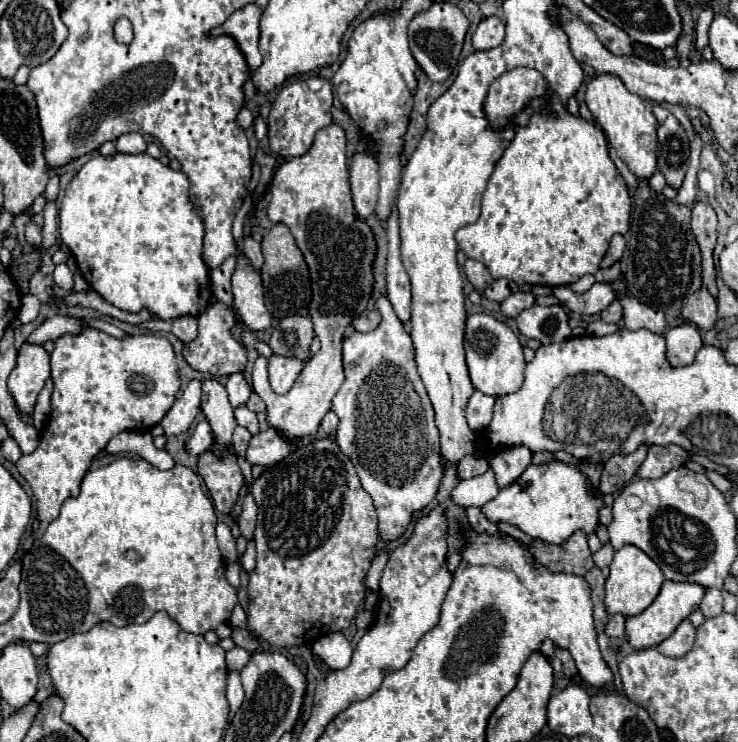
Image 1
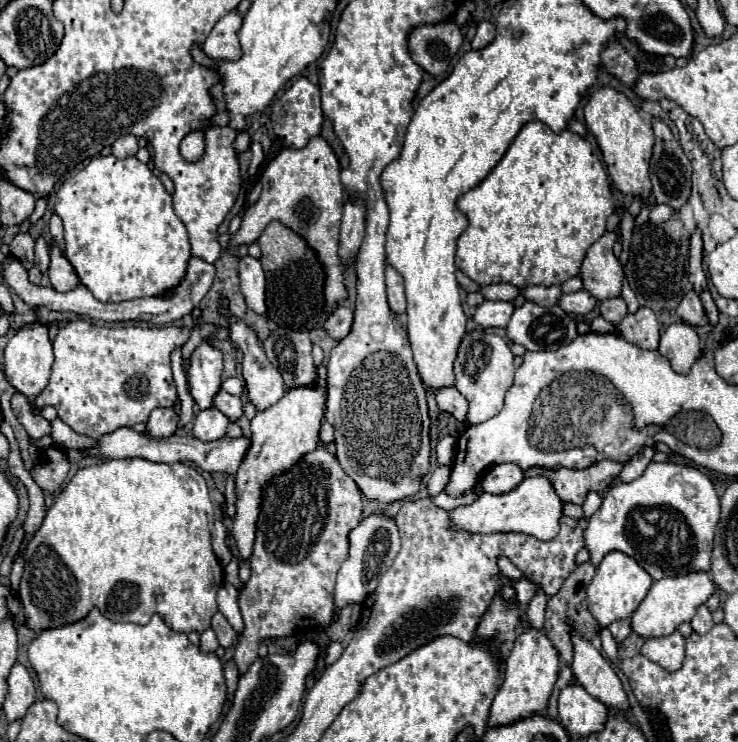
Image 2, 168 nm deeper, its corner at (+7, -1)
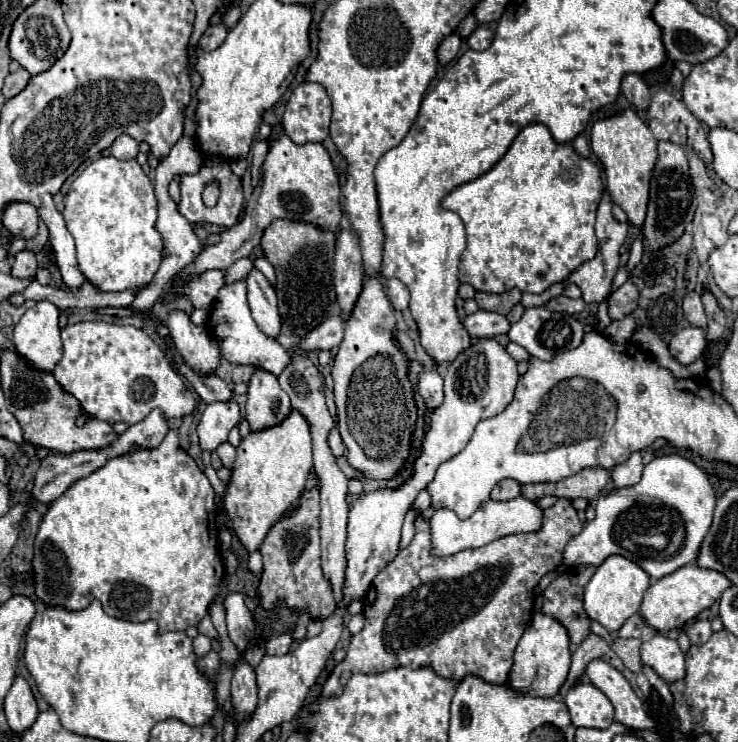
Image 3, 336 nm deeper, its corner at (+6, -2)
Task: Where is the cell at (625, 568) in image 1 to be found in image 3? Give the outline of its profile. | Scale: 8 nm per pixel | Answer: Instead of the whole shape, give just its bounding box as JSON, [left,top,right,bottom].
[585,555,649,633]

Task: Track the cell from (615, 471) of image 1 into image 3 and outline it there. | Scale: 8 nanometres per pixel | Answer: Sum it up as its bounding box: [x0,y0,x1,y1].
[521,469,611,501]

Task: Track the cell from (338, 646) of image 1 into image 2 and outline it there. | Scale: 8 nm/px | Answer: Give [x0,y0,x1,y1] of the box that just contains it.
[324,642,342,664]

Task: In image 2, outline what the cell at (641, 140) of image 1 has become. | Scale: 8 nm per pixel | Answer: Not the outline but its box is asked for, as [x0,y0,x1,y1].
[584,88,654,202]

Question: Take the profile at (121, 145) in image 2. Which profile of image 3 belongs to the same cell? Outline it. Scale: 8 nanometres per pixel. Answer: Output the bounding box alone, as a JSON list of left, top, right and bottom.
[111,135,139,159]

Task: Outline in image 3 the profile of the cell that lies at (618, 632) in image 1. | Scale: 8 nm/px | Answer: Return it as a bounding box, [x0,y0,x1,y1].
[617,613,645,637]

